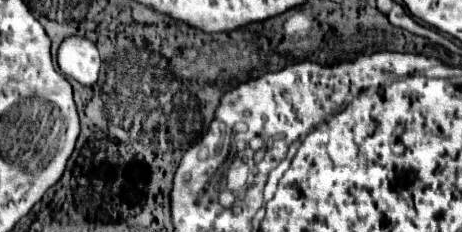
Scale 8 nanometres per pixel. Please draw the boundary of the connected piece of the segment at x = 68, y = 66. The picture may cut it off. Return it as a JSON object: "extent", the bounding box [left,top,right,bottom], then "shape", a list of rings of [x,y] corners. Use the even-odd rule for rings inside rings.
{"extent":[58,35,102,85],"shape":[[[72,35],[64,39],[58,49],[58,65],[64,75],[76,79],[78,83],[94,85],[102,67],[102,59],[90,39]]]}

